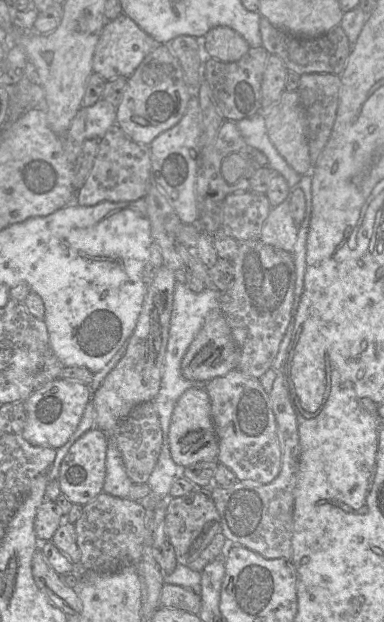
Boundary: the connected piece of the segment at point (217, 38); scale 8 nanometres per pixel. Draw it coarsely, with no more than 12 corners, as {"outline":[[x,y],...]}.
{"outline":[[227,26],[209,30],[201,45],[205,57],[236,62],[250,49]]}

